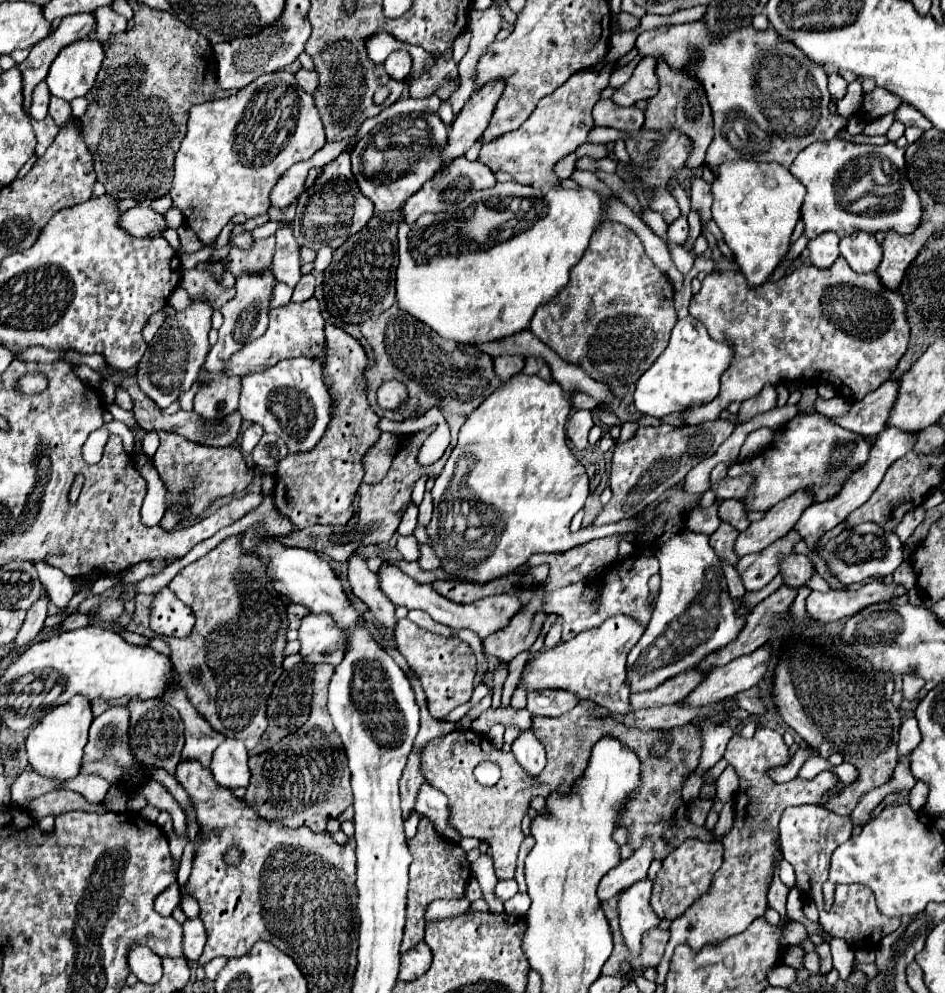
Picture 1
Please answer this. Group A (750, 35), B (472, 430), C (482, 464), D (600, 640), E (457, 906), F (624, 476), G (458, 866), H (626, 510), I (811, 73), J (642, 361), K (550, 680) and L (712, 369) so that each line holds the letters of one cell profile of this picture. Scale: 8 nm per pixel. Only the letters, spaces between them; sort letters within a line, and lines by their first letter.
A I
B C
D K
E
F H
G
J
L

